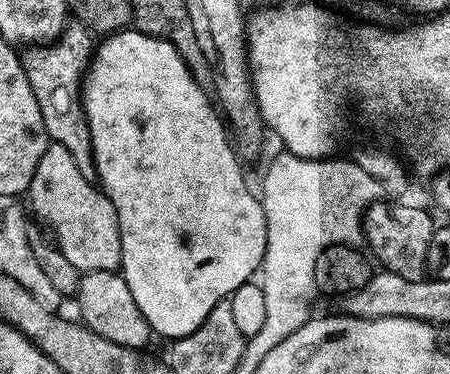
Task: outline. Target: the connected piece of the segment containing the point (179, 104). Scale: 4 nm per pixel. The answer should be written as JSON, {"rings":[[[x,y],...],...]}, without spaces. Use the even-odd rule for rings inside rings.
{"rings":[[[132,27],[101,41],[95,46],[82,92],[94,147],[96,181],[118,215],[122,235],[119,272],[153,334],[161,333],[167,339],[185,337],[220,300],[253,280],[263,266],[264,203],[244,182],[242,162],[232,148],[229,130],[213,98],[201,91],[182,55],[169,41],[138,33]]]}

